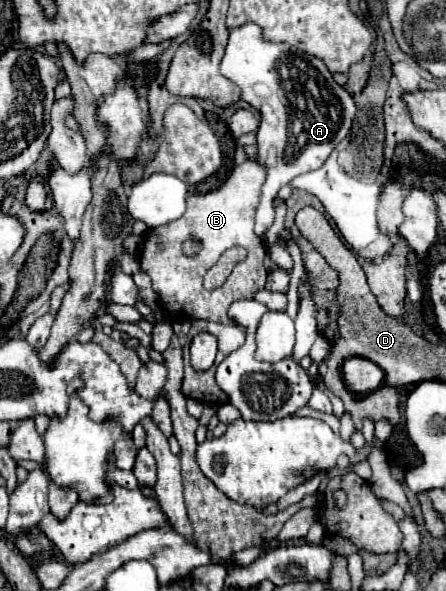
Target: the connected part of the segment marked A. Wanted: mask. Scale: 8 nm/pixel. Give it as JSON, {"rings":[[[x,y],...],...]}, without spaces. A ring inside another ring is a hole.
{"rings":[[[246,23],[230,31],[230,39],[220,61],[220,73],[234,81],[242,89],[242,99],[248,101],[262,115],[260,127],[256,131],[256,145],[258,145],[258,163],[266,167],[266,181],[262,185],[262,197],[256,209],[256,227],[254,227],[254,233],[262,235],[274,221],[274,197],[278,189],[288,185],[296,175],[318,169],[328,159],[332,149],[350,133],[356,105],[352,95],[346,93],[346,89],[332,79],[332,73],[318,57],[312,57],[288,43],[266,41],[262,35],[262,27],[256,23]]]}

